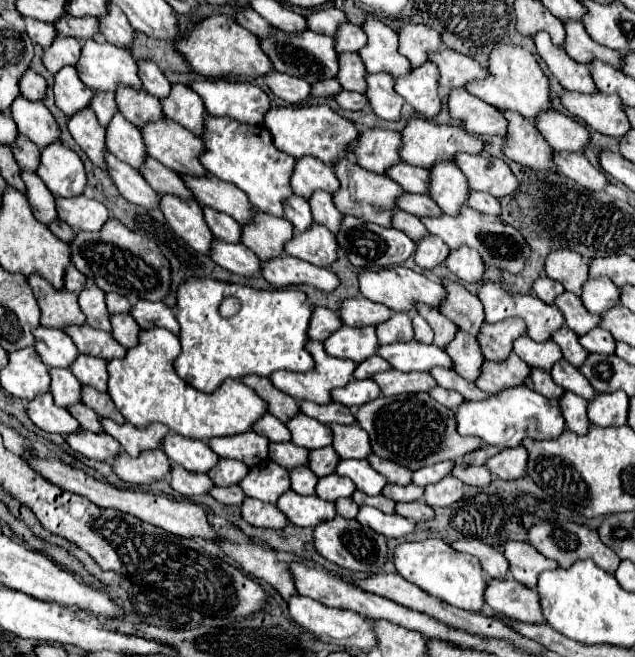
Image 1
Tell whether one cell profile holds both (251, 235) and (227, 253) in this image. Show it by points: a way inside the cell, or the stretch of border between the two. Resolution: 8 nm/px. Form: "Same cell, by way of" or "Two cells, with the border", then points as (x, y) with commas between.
Two cells, with the border (241, 242), (258, 256), (258, 259), (260, 259), (261, 264)

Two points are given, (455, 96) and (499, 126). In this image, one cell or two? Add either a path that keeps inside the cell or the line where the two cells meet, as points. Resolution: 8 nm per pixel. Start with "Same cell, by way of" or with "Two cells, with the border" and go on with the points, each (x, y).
Same cell, by way of (474, 122)

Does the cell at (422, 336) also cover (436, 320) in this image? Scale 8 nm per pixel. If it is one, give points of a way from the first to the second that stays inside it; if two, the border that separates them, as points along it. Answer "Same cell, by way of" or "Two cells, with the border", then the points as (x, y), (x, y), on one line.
Two cells, with the border (416, 313), (420, 314), (428, 322), (428, 325), (430, 325), (430, 327), (433, 329), (435, 335), (433, 344)

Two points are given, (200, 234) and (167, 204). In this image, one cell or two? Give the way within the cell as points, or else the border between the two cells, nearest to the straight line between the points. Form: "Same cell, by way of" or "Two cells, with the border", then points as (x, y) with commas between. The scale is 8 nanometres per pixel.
Same cell, by way of (196, 223)

